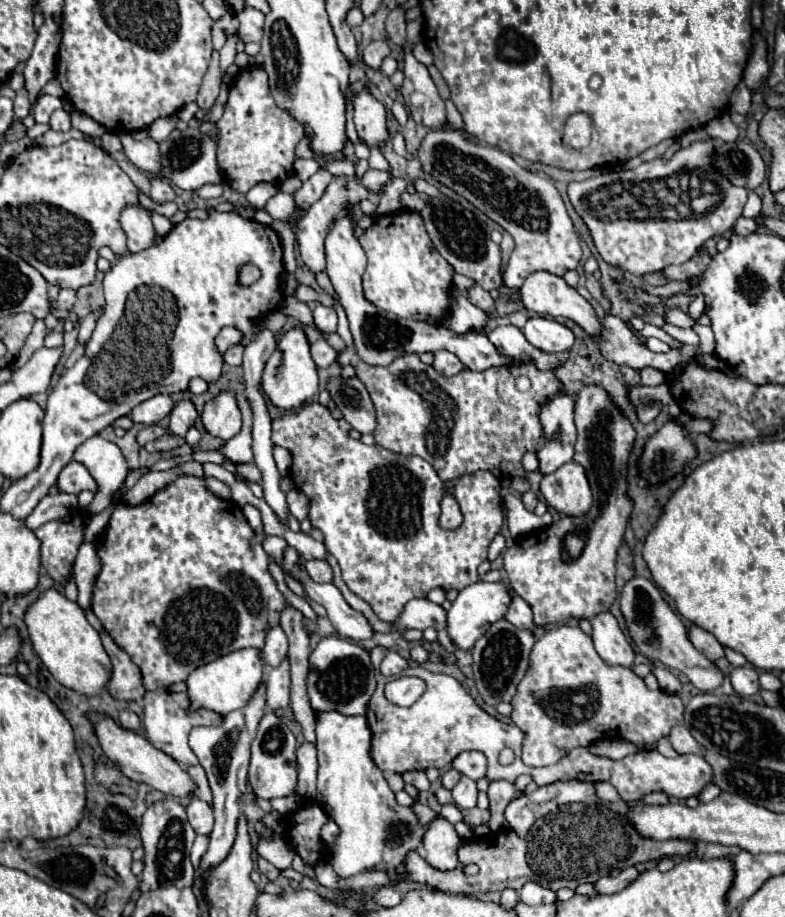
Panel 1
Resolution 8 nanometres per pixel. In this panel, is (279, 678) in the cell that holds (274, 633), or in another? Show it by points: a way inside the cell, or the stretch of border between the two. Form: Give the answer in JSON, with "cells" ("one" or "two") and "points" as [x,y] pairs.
{"cells":"two","points":[[267,667],[275,669],[276,667],[279,667],[286,659],[288,659]]}

